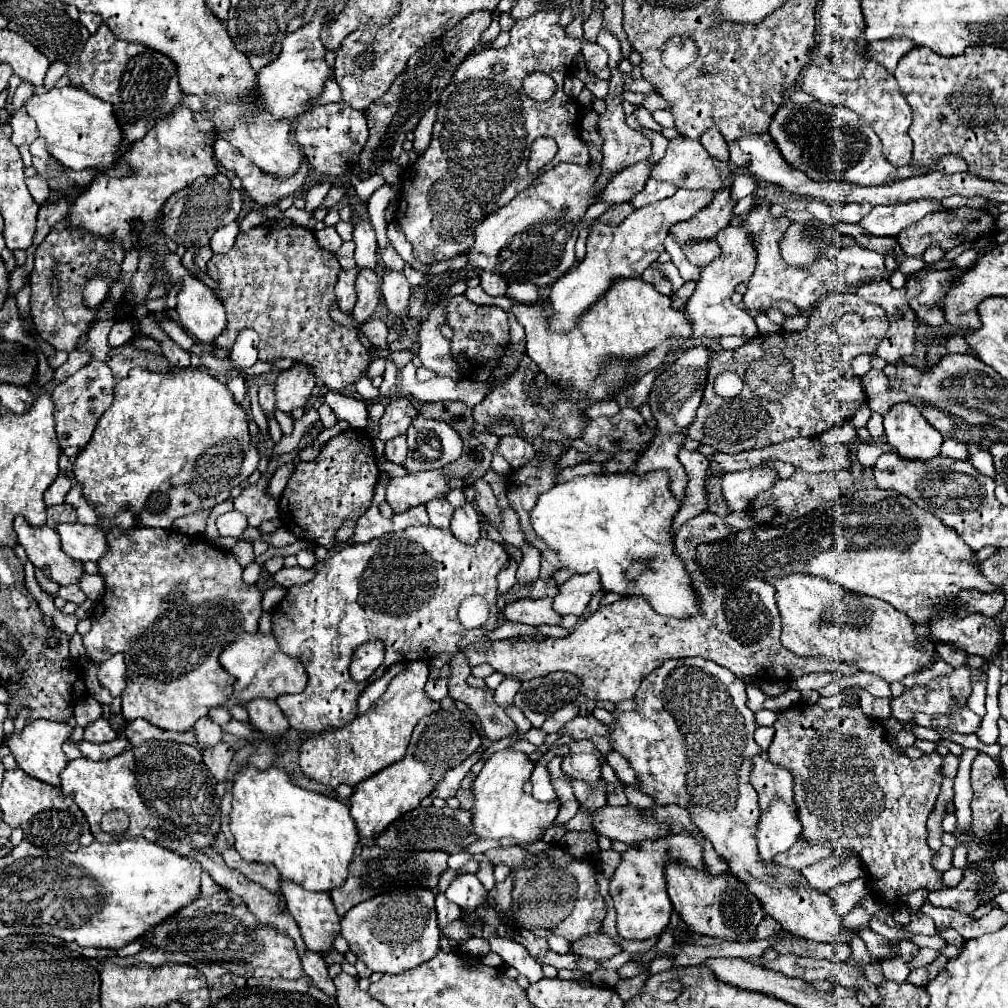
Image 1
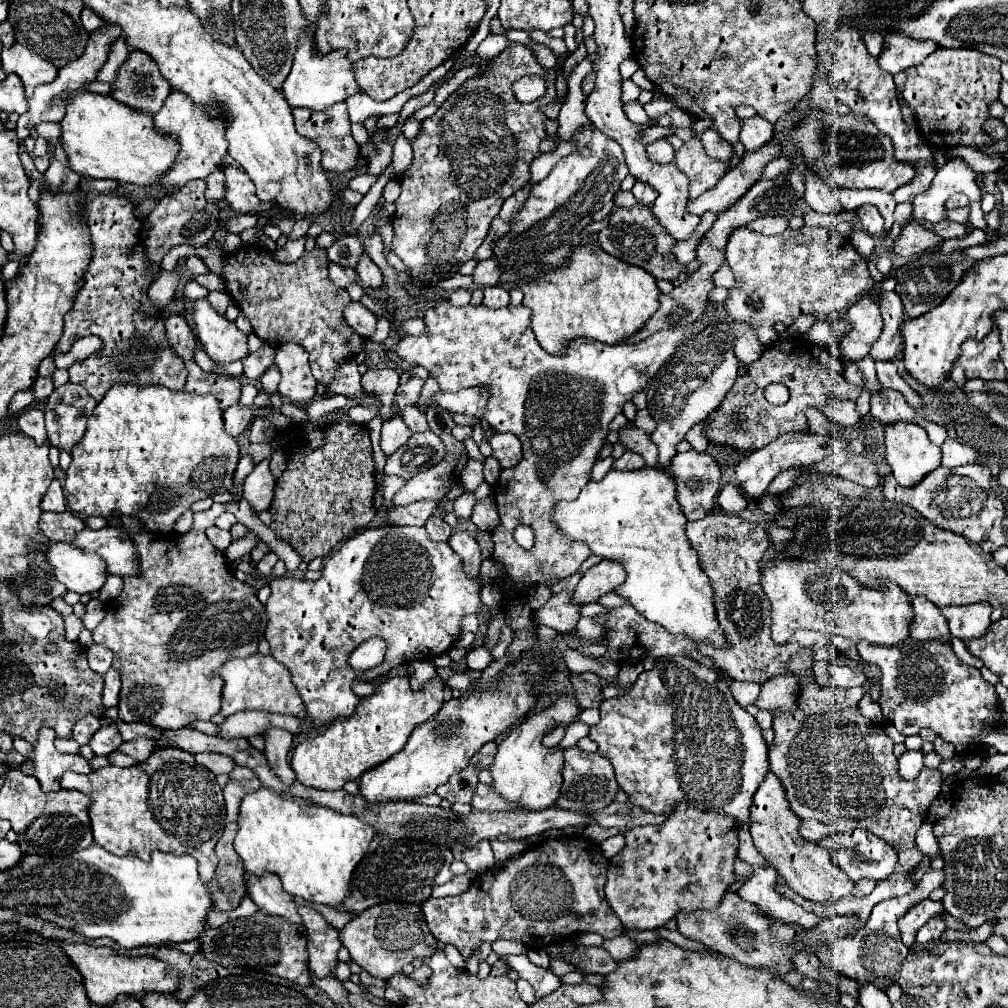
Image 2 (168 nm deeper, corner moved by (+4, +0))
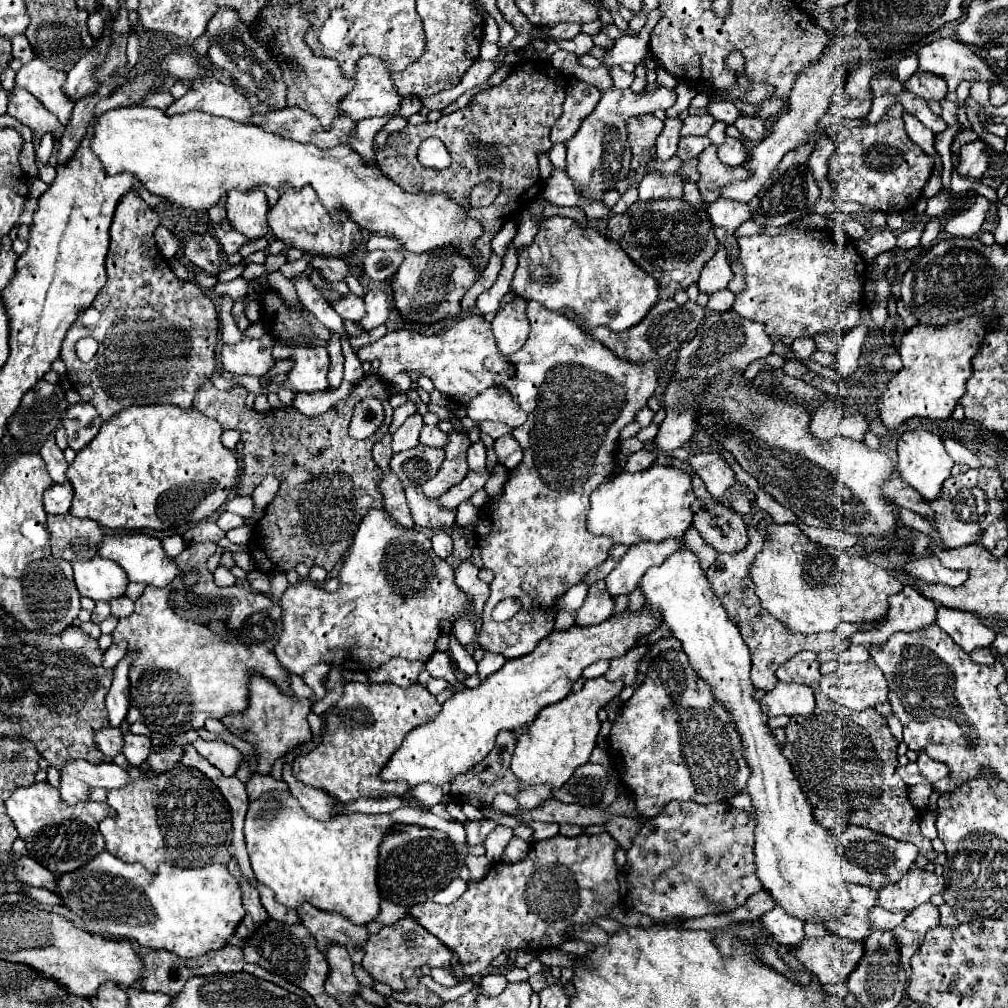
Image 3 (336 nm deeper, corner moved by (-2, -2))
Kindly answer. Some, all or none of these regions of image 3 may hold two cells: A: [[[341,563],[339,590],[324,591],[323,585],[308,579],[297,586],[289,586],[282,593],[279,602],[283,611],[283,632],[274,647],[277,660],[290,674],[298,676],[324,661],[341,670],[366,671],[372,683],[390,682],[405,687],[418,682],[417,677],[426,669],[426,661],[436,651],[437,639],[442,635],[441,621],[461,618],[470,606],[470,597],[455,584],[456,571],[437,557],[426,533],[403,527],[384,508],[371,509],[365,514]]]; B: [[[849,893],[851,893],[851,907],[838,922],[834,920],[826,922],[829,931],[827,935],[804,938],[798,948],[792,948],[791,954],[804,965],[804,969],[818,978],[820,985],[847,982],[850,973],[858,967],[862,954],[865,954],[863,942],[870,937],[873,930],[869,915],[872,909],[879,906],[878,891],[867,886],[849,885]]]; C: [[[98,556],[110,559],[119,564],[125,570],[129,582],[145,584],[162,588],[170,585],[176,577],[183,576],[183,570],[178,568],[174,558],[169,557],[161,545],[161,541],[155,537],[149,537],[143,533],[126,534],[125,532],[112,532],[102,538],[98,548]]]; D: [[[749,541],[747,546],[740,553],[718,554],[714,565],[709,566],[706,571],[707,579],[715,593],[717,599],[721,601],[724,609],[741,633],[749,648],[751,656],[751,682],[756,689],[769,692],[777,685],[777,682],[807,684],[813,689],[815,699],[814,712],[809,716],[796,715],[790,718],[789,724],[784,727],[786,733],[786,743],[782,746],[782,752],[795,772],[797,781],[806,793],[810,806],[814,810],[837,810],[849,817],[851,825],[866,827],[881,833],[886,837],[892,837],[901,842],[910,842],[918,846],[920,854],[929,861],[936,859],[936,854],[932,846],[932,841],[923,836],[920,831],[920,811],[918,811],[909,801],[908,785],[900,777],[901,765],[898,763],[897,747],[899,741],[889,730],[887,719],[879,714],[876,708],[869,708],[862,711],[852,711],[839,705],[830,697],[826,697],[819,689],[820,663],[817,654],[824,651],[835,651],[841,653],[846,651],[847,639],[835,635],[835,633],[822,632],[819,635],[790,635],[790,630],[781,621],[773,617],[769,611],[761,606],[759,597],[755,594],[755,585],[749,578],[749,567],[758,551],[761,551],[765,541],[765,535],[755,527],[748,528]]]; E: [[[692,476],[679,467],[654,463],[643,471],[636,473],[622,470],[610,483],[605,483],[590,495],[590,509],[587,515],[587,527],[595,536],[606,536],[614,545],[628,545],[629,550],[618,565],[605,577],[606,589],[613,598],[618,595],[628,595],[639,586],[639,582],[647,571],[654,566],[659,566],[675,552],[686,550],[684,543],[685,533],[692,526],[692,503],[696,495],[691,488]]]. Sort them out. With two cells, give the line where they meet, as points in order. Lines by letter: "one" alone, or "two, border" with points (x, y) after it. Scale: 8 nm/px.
A: two, border (424, 664), (420, 660), (408, 660), (396, 656), (389, 658), (367, 672)
B: two, border (829, 931), (846, 937), (862, 943)
C: one
D: two, border (816, 654), (812, 651), (803, 650), (791, 656), (776, 669), (775, 673), (780, 679)
E: two, border (682, 539), (669, 536), (662, 540), (636, 542), (629, 546)

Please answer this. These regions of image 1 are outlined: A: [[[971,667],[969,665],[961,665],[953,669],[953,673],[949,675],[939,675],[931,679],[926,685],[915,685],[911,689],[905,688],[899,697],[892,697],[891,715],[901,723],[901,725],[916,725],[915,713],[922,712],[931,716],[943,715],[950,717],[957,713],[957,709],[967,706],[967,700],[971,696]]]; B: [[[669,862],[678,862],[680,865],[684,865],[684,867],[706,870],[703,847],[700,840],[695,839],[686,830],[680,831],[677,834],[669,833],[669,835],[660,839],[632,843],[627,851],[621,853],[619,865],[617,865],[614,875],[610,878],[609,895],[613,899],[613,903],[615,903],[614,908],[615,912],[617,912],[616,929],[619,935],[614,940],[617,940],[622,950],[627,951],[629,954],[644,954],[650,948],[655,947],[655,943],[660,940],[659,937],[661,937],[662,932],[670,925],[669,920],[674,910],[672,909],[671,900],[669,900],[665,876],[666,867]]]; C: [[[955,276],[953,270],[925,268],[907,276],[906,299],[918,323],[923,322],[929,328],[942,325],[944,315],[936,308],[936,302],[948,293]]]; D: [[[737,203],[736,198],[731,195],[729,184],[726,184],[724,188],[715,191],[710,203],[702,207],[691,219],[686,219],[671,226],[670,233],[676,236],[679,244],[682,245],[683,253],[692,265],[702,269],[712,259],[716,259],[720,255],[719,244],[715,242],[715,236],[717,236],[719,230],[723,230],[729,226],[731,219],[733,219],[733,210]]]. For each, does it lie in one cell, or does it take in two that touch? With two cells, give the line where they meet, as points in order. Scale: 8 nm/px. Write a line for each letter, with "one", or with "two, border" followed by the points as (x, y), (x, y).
A: one
B: two, border (660, 934), (642, 940), (625, 939), (619, 936)
C: one
D: two, border (714, 238), (701, 238), (681, 244)

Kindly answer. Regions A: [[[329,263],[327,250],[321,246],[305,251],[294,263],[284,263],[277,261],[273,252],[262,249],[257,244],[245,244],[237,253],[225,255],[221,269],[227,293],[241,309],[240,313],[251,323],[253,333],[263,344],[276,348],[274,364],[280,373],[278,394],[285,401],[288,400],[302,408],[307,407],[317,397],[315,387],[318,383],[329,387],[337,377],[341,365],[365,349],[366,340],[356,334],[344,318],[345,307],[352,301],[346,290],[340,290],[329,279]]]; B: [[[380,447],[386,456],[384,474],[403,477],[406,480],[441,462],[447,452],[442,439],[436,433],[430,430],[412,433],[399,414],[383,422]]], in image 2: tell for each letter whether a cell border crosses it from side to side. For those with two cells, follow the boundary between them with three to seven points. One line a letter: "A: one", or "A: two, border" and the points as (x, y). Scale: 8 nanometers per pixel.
A: two, border (275, 347), (286, 342), (298, 344), (307, 353), (308, 365), (317, 383)
B: two, border (412, 433), (397, 450), (386, 456)

